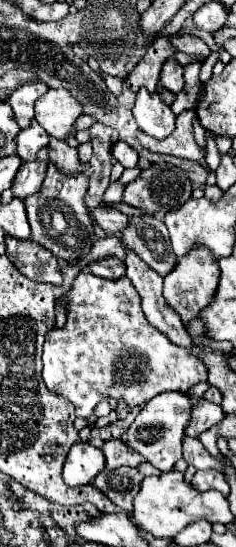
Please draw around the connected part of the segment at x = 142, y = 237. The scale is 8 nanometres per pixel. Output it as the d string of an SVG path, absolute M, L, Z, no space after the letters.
M147 212L129 218L129 226L121 230L121 242L141 256L141 260L147 262L159 276L169 274L177 262L171 250L167 226L163 220Z

